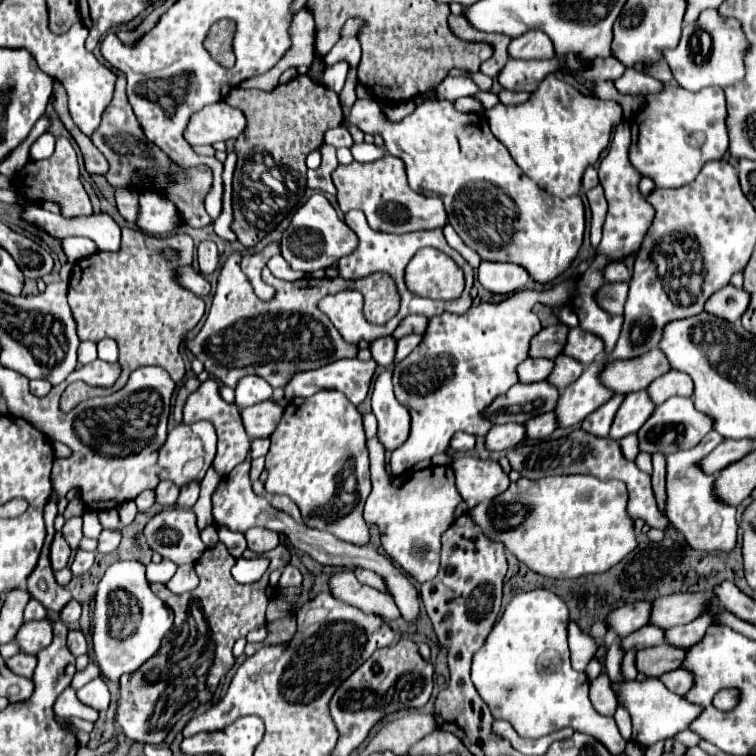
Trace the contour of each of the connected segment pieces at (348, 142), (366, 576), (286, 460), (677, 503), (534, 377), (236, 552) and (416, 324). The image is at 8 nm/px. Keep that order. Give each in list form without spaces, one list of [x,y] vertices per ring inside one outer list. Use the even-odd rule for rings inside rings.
[[[343,126],[331,128],[325,132],[325,144],[350,148],[353,145],[353,139],[349,136],[349,132]]]
[[[353,568],[353,572],[355,572],[355,576],[357,576],[359,582],[369,584],[369,586],[375,586],[375,588],[379,588],[379,590],[385,592],[385,584],[383,584],[383,580],[379,580],[379,576],[375,572],[363,570],[363,568]]]
[[[321,390],[311,398],[295,398],[287,404],[285,414],[269,437],[270,448],[265,468],[269,472],[265,490],[289,496],[301,510],[309,528],[325,530],[339,540],[365,546],[369,542],[369,526],[363,520],[363,504],[371,492],[369,458],[365,448],[365,432],[357,408],[337,390]]]
[[[709,432],[695,448],[679,450],[667,456],[667,516],[679,532],[685,534],[687,542],[695,550],[705,552],[731,552],[737,544],[737,520],[735,508],[725,506],[713,496],[715,476],[707,476],[697,462],[701,462],[707,452],[711,452],[723,440],[721,434]]]
[[[527,358],[517,366],[517,376],[519,382],[541,382],[549,376],[551,368],[553,368],[553,360],[547,358]]]
[[[219,526],[219,540],[227,546],[231,556],[235,556],[235,558],[241,558],[243,550],[247,548],[245,536],[241,532],[231,532],[229,528],[223,528],[223,526]]]
[[[409,316],[409,318],[405,318],[405,320],[395,328],[393,336],[395,336],[395,340],[399,340],[399,338],[403,338],[403,336],[407,336],[407,334],[421,334],[425,326],[427,326],[427,318],[423,318],[423,316]]]

